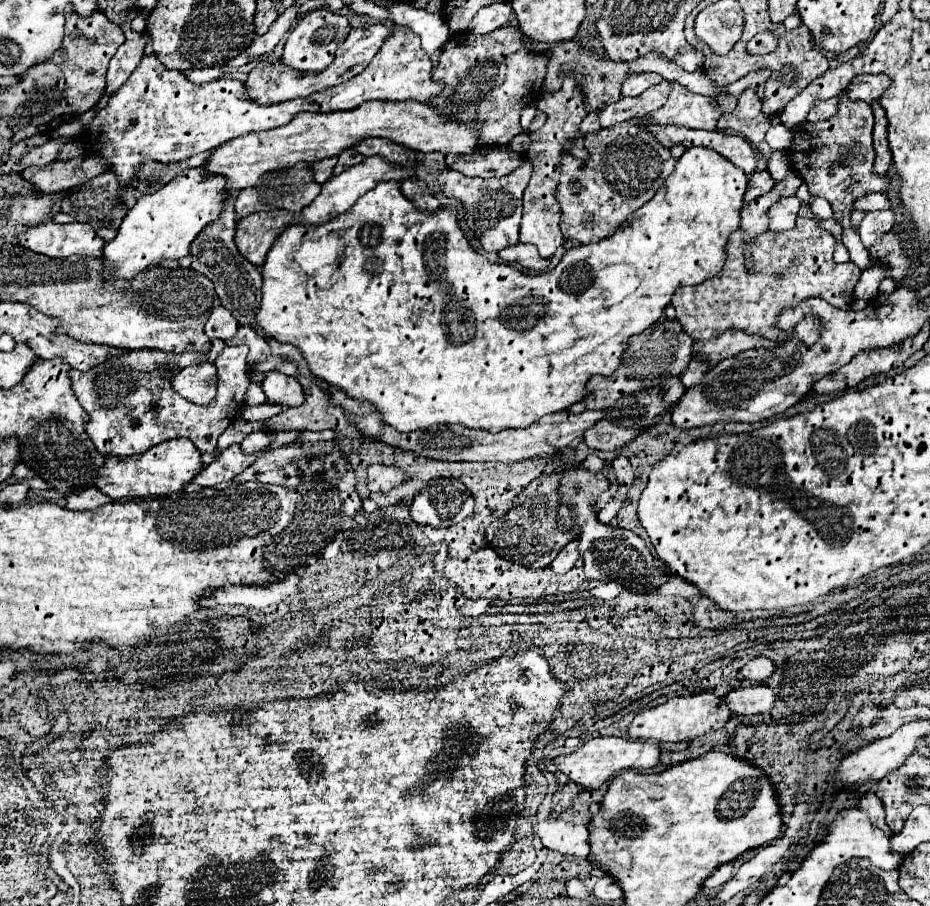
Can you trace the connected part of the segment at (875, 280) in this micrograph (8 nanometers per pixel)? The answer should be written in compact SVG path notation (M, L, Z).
M873 260L873 266L861 274L857 286L855 286L855 298L865 298L865 300L873 300L879 292L879 284L881 280L885 278L885 272L883 272L883 262L881 260Z

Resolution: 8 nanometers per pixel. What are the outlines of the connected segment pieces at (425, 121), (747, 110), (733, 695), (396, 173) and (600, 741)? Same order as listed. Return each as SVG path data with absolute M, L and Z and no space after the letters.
M365 102L363 106L345 110L343 114L297 114L285 126L233 138L231 142L225 142L211 152L205 170L209 174L223 176L227 180L225 190L235 192L255 186L265 172L291 168L299 162L315 164L323 158L339 156L343 150L353 148L367 138L387 138L395 144L419 150L423 154L471 154L473 150L477 150L477 136L479 134L475 128L445 120L431 106L421 102Z
M747 88L739 94L737 108L719 118L717 130L735 132L747 138L757 148L757 152L761 152L763 156L769 156L771 148L765 142L765 132L769 130L771 124L777 124L777 122L779 122L777 116L765 116L761 112L761 102L757 92Z
M753 684L753 686L731 690L725 696L725 702L731 708L731 712L741 714L741 716L753 716L753 714L761 714L773 708L775 690L765 684Z
M375 156L375 158L365 158L361 164L357 164L357 166L353 166L353 168L347 168L347 170L341 172L339 176L331 176L331 178L323 184L321 194L319 194L309 206L305 206L305 208L295 216L295 222L297 222L297 224L315 224L315 226L325 224L325 222L329 222L329 220L341 216L343 212L347 212L347 210L357 202L357 198L363 196L365 192L369 192L371 188L375 188L377 182L381 182L381 180L403 180L403 178L407 178L407 176L411 176L411 170L403 170L403 168L399 168L399 166L393 166L393 164L389 164L389 162L383 162L383 158L379 158L379 156Z
M593 738L571 754L557 756L555 766L573 782L585 788L601 788L609 778L623 770L651 770L659 764L659 746L655 742L629 742L625 738Z

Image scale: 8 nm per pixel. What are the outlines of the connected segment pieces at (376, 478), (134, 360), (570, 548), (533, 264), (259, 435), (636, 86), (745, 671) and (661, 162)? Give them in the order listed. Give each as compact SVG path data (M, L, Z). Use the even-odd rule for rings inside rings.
M371 464L367 466L367 488L369 492L389 492L391 488L407 482L407 472L399 466Z
M227 346L215 360L219 372L217 396L207 406L197 406L181 398L173 386L171 378L175 372L185 366L195 366L207 362L207 354L195 352L163 352L155 348L143 348L111 358L95 370L79 372L71 370L69 378L73 380L73 390L81 406L89 414L89 424L85 432L97 446L101 454L113 456L131 456L143 454L155 444L171 438L189 438L199 452L213 452L217 438L225 428L239 416L243 408L243 396L249 387L247 378L247 346Z
M573 540L573 542L569 542L569 544L559 552L559 556L551 562L551 568L553 568L557 574L565 574L565 572L569 572L569 570L575 566L577 558L579 558L579 554L577 554L577 542Z
M521 242L511 248L503 248L497 256L507 264L515 264L519 268L529 268L529 270L539 270L539 272L547 270L547 266L549 266L549 260L541 258L539 252L535 250L535 246L521 244Z
M258 430L249 434L241 443L241 449L244 454L252 455L261 452L262 449L269 446L271 439L267 432Z
M633 74L633 76L627 76L627 80L623 82L623 88L621 88L621 94L623 96L639 96L641 92L645 92L649 86L655 86L655 82L661 82L663 78L659 74Z
M759 656L759 658L751 660L751 662L747 662L747 664L741 668L741 674L743 674L743 678L747 678L747 680L763 682L763 680L767 680L767 678L773 674L773 670L775 670L775 664L769 662L769 658Z
M639 120L621 122L619 126L603 128L595 134L585 134L589 158L579 160L565 154L561 160L561 180L555 198L561 206L561 232L565 240L579 244L595 244L643 206L675 170L675 158L669 154L655 134Z

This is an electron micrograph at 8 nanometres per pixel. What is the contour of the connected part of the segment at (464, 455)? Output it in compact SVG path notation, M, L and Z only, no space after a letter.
M331 386L331 400L337 406L345 408L345 414L355 422L355 426L371 438L377 438L385 444L397 446L401 450L409 450L415 452L419 456L425 458L433 458L433 460L449 460L449 462L523 462L535 456L545 456L551 454L563 446L571 446L573 442L583 440L583 432L591 426L595 426L595 422L603 420L607 410L585 410L581 414L569 414L569 412L555 412L555 414L547 414L541 420L537 420L535 424L527 426L527 428L507 428L501 432L489 432L489 430L475 430L475 428L467 428L467 426L431 426L431 430L413 430L413 432L397 432L393 426L387 426L375 408L367 406L367 402L359 402L349 398L343 390Z

